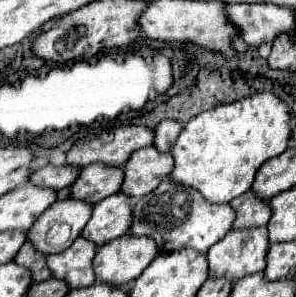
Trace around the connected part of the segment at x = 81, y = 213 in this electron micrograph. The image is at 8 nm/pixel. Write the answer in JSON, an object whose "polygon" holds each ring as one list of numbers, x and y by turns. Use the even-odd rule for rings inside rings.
{"polygon":[[72,197,64,199,64,201,56,201,34,223,32,231,28,233,28,239,44,255,60,253,70,245,70,233,72,233,72,243,82,233,82,229,86,227,90,215,92,215,92,203,86,203,82,199,72,199],[52,227,60,229,60,235,64,231,62,243,50,243,48,241,48,233,50,233]]}

